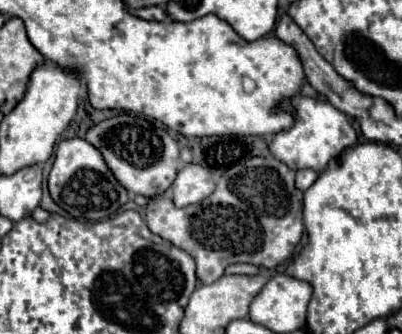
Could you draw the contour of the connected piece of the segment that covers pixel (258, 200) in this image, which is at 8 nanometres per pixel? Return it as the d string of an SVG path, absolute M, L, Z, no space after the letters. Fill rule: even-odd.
M253 157L227 169L213 195L203 203L177 209L165 195L153 197L147 203L147 225L155 235L171 241L195 259L197 277L201 283L213 283L231 263L251 263L263 269L273 269L287 261L303 235L303 193L295 187L295 173L285 163L275 157Z

